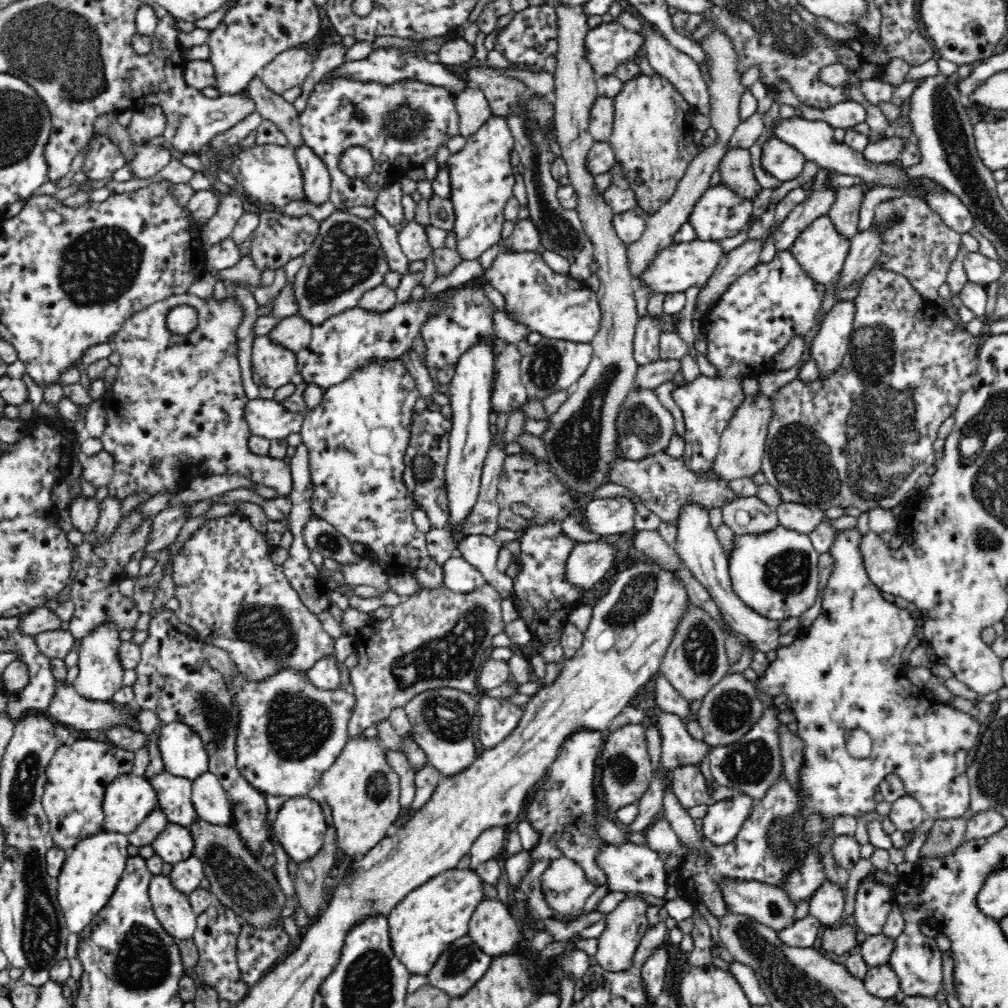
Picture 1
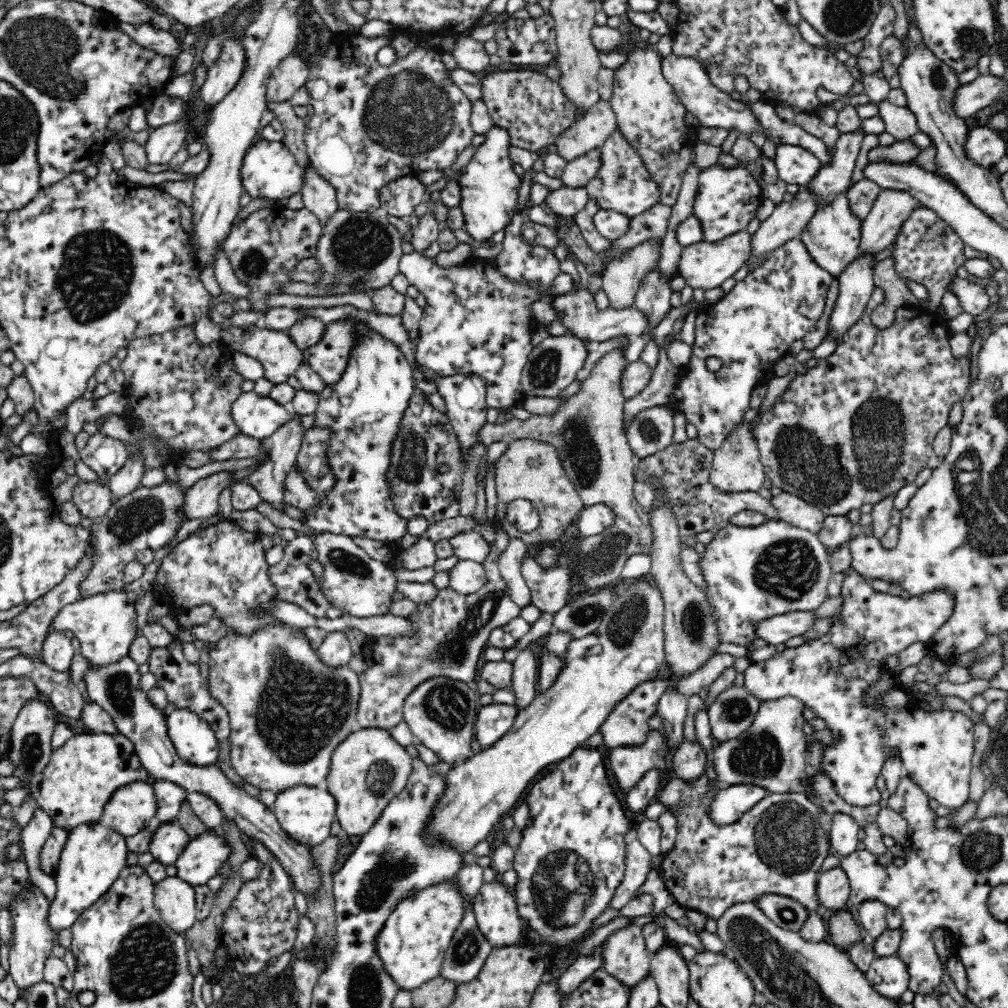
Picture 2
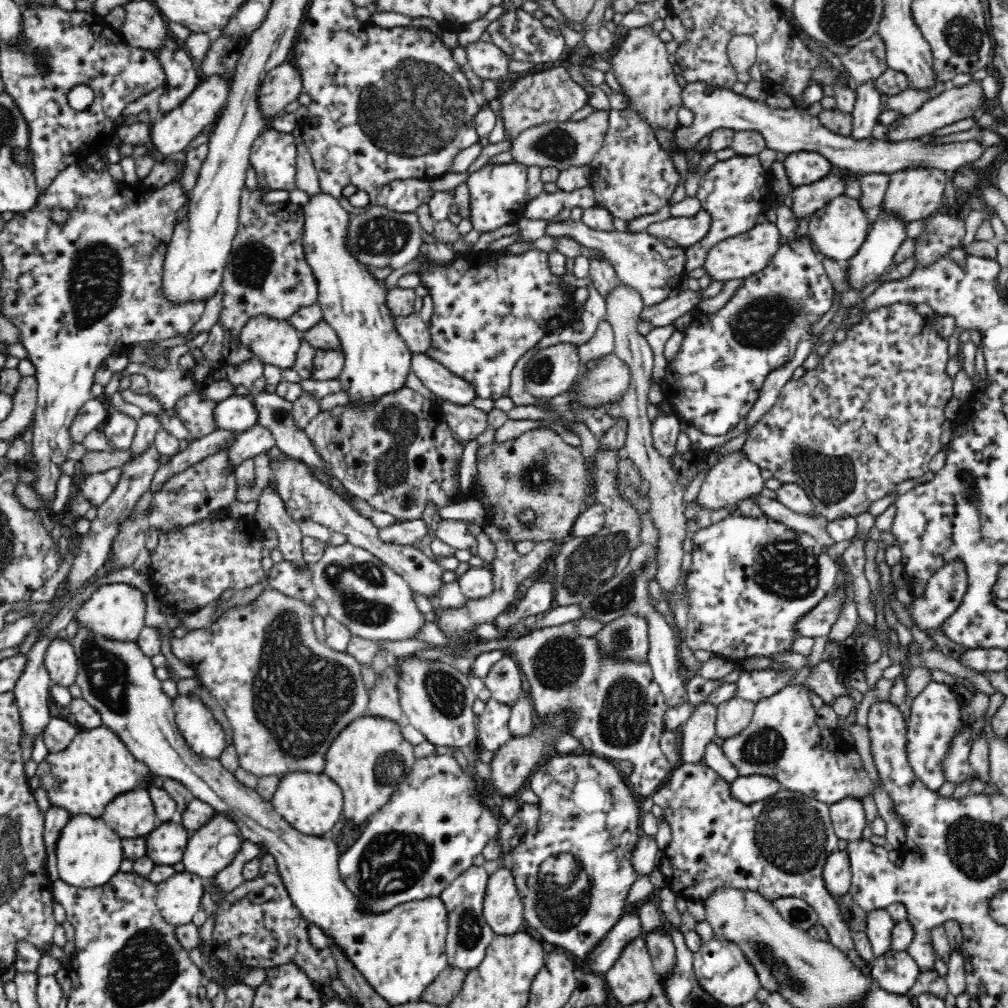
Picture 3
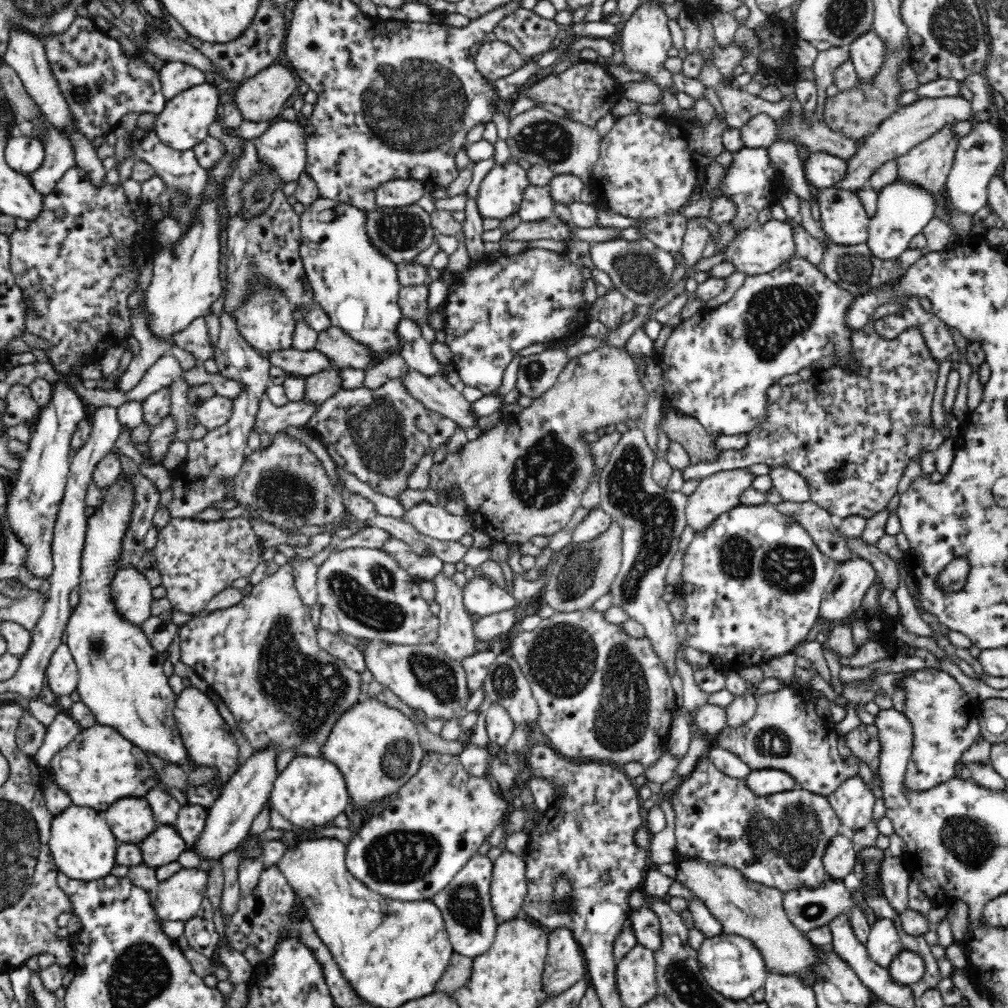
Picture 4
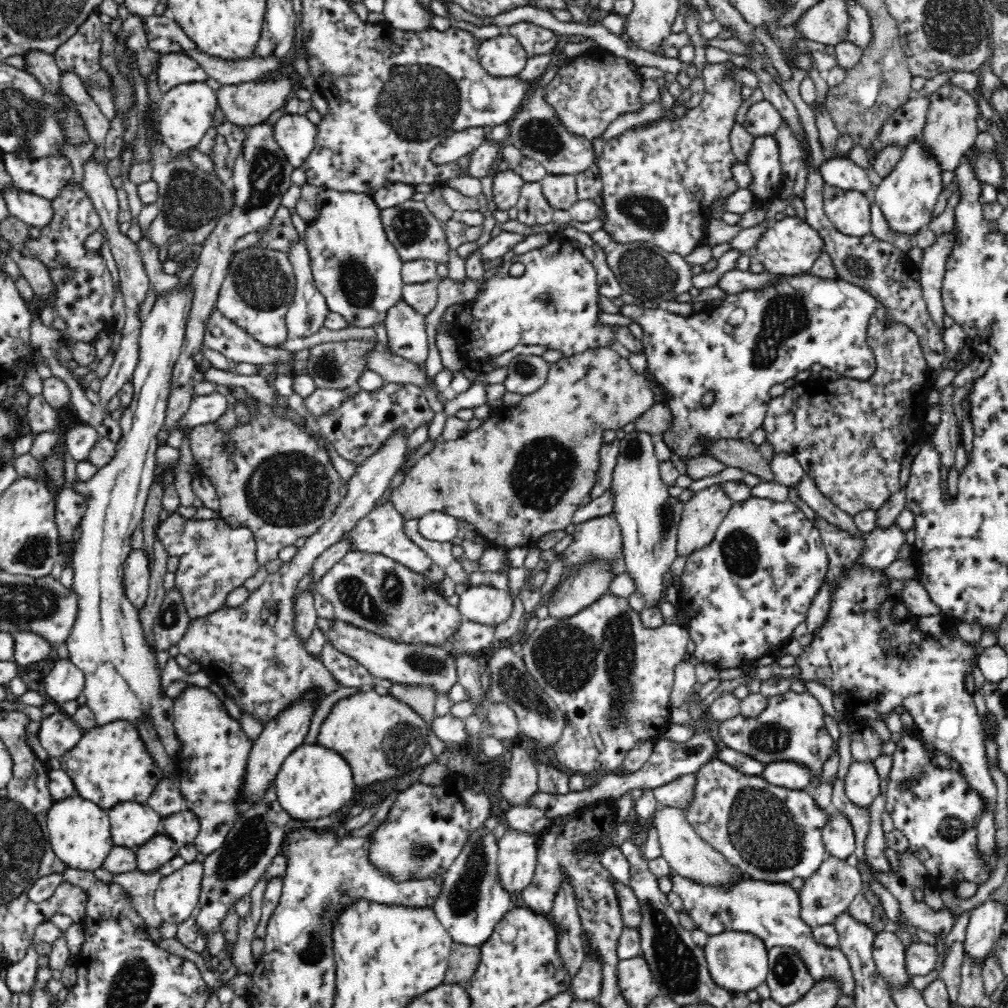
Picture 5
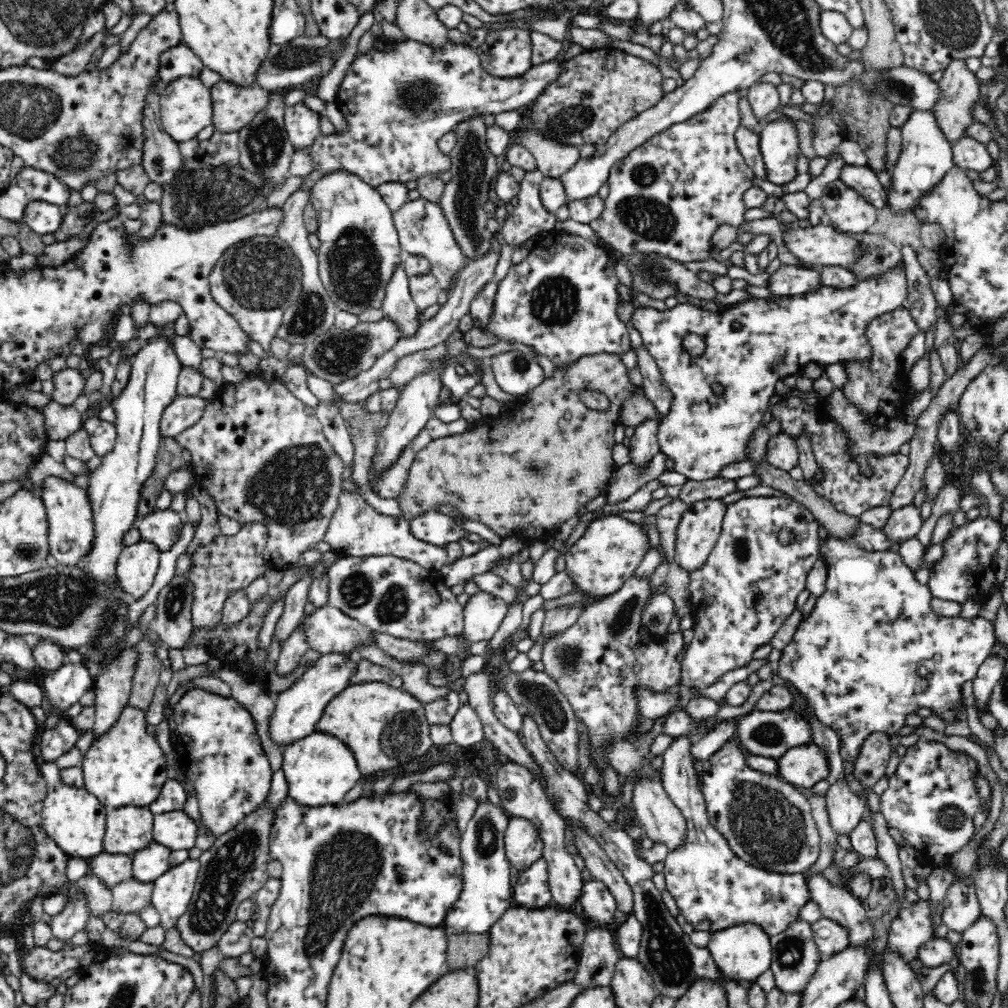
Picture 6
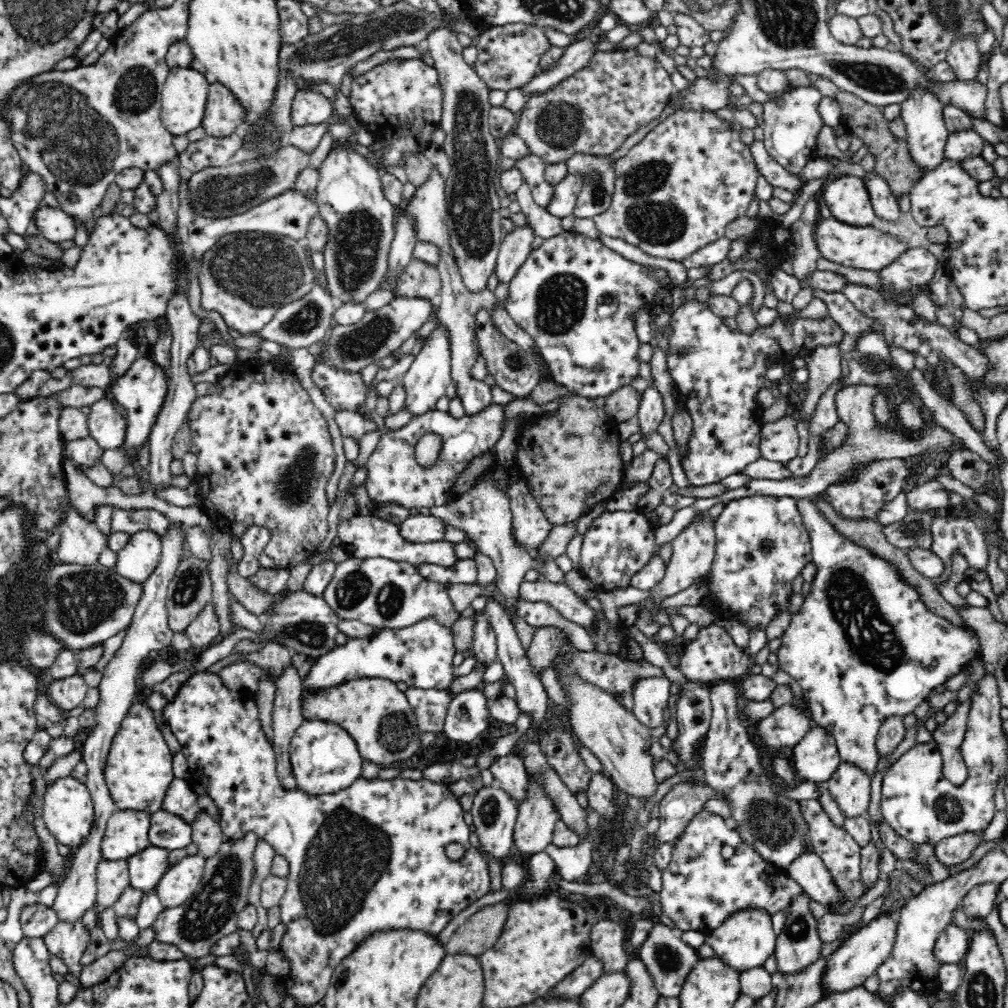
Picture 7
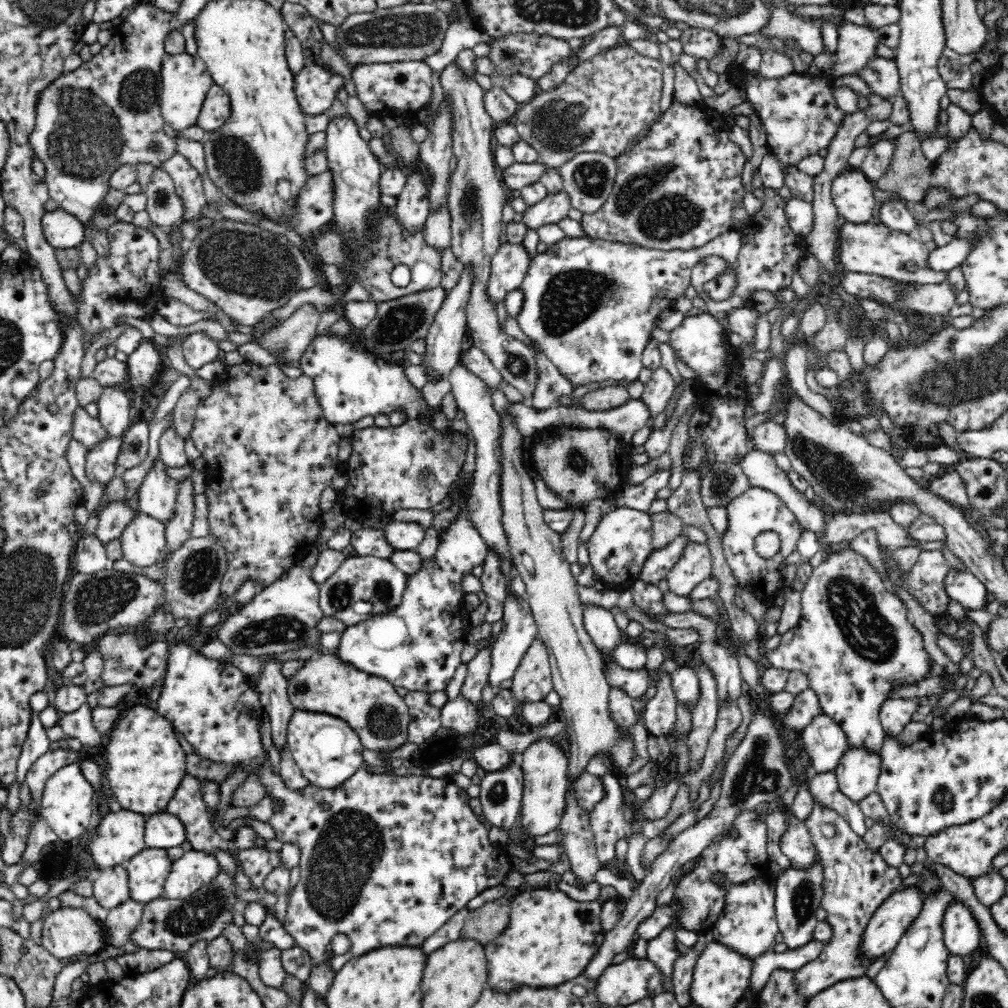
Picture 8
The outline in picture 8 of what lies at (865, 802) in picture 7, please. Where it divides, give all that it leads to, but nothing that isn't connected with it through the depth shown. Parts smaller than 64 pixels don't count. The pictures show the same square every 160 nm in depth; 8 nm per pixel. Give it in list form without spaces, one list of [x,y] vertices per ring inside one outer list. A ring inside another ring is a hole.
[[[860,748],[848,749],[842,756],[839,767],[833,772],[836,775],[836,779],[838,779],[839,791],[846,795],[850,801],[859,803],[863,798],[877,790],[877,778],[881,772],[881,756],[871,754]]]

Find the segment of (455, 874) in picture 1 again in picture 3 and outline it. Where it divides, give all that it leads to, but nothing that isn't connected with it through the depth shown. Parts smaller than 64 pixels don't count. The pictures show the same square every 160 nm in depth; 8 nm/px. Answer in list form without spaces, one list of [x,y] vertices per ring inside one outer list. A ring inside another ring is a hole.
[[[79,627],[78,634],[70,641],[78,655],[78,673],[75,682],[82,689],[81,697],[100,713],[103,725],[117,734],[136,760],[144,763],[150,772],[158,776],[159,781],[162,778],[170,778],[180,782],[190,790],[192,796],[213,806],[216,813],[228,816],[238,826],[240,839],[264,846],[275,858],[284,886],[302,916],[322,928],[325,934],[344,951],[344,955],[364,975],[364,978],[367,978],[372,988],[375,988],[376,992],[392,1007],[407,1002],[418,1002],[424,988],[432,984],[448,966],[446,953],[449,931],[448,909],[441,897],[411,899],[394,906],[388,912],[377,915],[364,913],[358,905],[358,899],[348,891],[340,879],[340,871],[338,871],[340,854],[333,837],[330,835],[313,837],[293,829],[274,811],[270,800],[264,799],[255,789],[240,783],[235,775],[224,768],[220,760],[198,757],[189,749],[175,722],[173,699],[164,695],[161,682],[154,675],[155,668],[150,657],[138,649],[136,641],[108,641],[82,627]]]

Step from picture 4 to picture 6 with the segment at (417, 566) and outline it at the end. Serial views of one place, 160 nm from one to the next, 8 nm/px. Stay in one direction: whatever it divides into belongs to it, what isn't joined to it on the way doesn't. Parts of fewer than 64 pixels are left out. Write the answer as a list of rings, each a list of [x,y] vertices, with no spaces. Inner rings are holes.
[[[342,491],[342,494],[340,494],[336,512],[332,515],[328,530],[326,530],[326,534],[324,534],[322,540],[330,545],[331,551],[337,556],[342,557],[392,555],[418,563],[418,565],[430,570],[439,570],[447,563],[446,548],[418,540],[418,538],[412,534],[409,521],[402,515],[388,516],[387,514],[380,514],[380,512],[373,506],[370,506],[360,494],[348,491]]]

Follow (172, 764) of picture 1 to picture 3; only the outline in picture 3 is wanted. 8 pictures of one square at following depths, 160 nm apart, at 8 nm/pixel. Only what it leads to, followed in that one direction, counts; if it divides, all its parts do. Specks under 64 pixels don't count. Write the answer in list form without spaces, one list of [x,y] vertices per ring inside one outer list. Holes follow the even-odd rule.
[[[176,696],[173,708],[176,725],[189,749],[198,757],[219,759],[226,747],[224,730],[201,700]]]

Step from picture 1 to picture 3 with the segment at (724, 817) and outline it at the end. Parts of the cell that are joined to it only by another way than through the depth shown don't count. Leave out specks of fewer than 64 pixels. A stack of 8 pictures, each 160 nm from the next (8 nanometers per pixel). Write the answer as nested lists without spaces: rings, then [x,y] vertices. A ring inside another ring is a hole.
[[[762,775],[739,776],[730,783],[730,794],[744,804],[764,800],[780,789],[778,781]]]

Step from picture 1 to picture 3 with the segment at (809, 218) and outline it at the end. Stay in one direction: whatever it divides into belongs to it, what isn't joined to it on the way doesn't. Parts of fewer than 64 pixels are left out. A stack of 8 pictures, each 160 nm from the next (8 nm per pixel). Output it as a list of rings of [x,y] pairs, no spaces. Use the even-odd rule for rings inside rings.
[[[875,81],[858,85],[856,90],[855,107],[852,112],[852,141],[862,140],[871,136],[872,127],[877,124],[876,120],[880,114],[880,93],[876,89]]]

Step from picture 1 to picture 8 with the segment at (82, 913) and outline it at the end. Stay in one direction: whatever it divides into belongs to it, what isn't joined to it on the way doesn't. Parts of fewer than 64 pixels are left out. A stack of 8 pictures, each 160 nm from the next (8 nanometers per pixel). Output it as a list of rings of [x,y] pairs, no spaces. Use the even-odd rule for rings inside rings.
[[[72,763],[55,772],[46,781],[41,800],[41,814],[50,829],[58,835],[60,840],[71,841],[74,838],[81,839],[89,828],[93,826],[96,814],[94,804],[94,787],[80,771],[80,765]]]

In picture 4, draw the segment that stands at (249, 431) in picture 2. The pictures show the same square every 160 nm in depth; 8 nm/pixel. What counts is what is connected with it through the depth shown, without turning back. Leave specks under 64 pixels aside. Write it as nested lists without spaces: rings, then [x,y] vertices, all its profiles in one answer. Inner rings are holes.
[[[214,395],[208,400],[196,403],[190,408],[190,413],[194,413],[207,430],[217,429],[230,420],[233,413],[233,401],[220,395]]]

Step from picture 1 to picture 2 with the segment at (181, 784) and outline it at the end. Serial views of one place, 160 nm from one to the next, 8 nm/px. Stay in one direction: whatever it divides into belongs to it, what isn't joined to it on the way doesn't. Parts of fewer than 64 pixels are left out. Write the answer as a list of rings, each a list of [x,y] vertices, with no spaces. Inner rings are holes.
[[[161,778],[156,779],[152,786],[157,798],[155,817],[161,821],[161,824],[177,822],[180,808],[187,800],[187,790],[175,782]]]

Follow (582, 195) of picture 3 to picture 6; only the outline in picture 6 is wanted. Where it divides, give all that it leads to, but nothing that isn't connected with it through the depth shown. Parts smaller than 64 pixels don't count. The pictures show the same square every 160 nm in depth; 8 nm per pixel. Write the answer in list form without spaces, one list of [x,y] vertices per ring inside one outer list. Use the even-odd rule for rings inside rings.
[[[538,169],[530,172],[525,171],[524,178],[519,182],[519,194],[517,195],[518,206],[516,206],[513,214],[508,216],[501,231],[504,236],[504,243],[514,246],[520,245],[529,239],[532,240],[533,238],[553,233],[555,231],[557,218],[554,213],[548,213],[544,209],[542,200],[540,199],[539,188],[544,177],[545,176]]]

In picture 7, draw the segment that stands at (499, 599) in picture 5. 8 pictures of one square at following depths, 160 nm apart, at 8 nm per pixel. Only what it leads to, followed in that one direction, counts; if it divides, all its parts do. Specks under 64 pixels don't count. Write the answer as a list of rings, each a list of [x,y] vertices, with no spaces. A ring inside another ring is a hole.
[[[485,609],[474,612],[473,624],[473,647],[471,650],[477,656],[479,664],[492,664],[498,661],[497,642],[495,631],[491,628]]]

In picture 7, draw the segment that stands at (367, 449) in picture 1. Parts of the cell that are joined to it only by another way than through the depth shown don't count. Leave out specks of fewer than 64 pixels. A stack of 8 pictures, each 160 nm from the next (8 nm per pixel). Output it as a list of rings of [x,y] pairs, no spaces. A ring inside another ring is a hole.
[[[336,140],[333,149],[329,152],[326,159],[323,161],[320,169],[318,170],[318,184],[315,190],[315,202],[318,206],[319,216],[323,218],[326,227],[328,228],[328,243],[321,251],[324,255],[324,274],[326,275],[326,288],[328,292],[333,296],[337,303],[356,302],[363,303],[372,292],[381,288],[385,284],[387,276],[387,259],[389,258],[389,252],[391,250],[392,240],[394,240],[394,234],[396,234],[396,222],[398,222],[399,210],[385,198],[384,189],[380,182],[381,173],[378,172],[368,161],[366,157],[356,153],[356,150],[346,149],[346,147],[340,145],[340,141]]]

